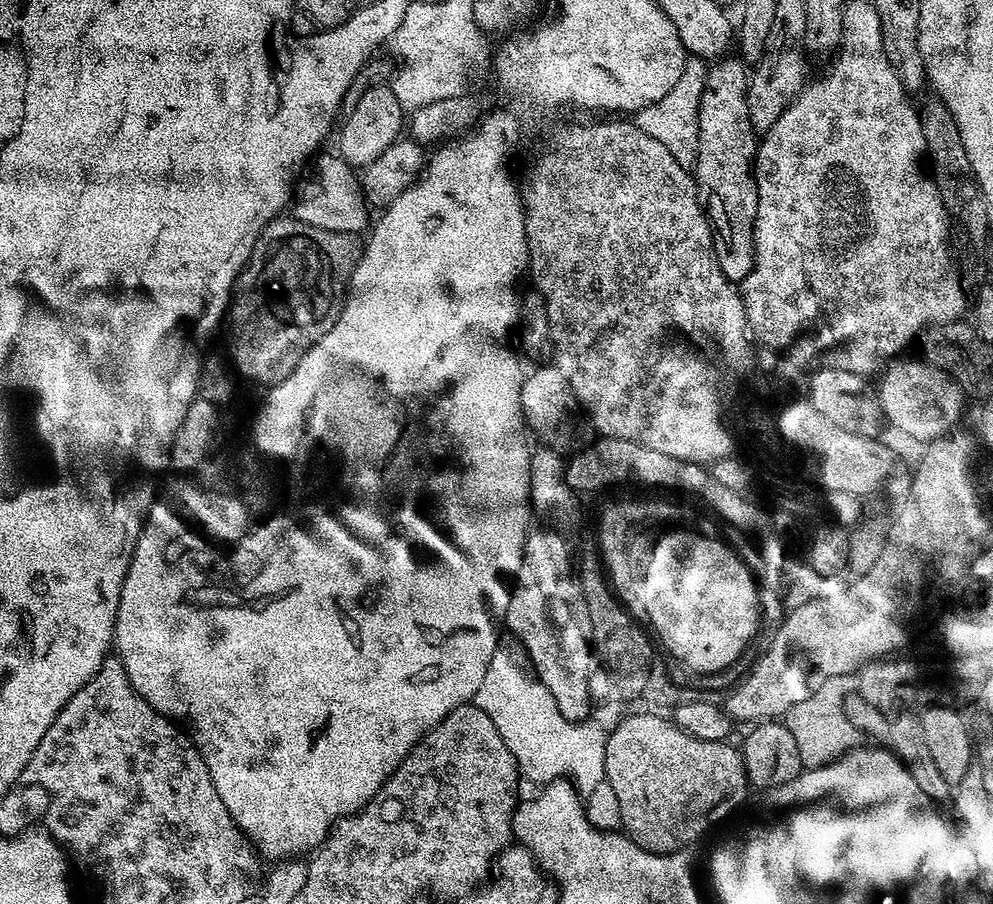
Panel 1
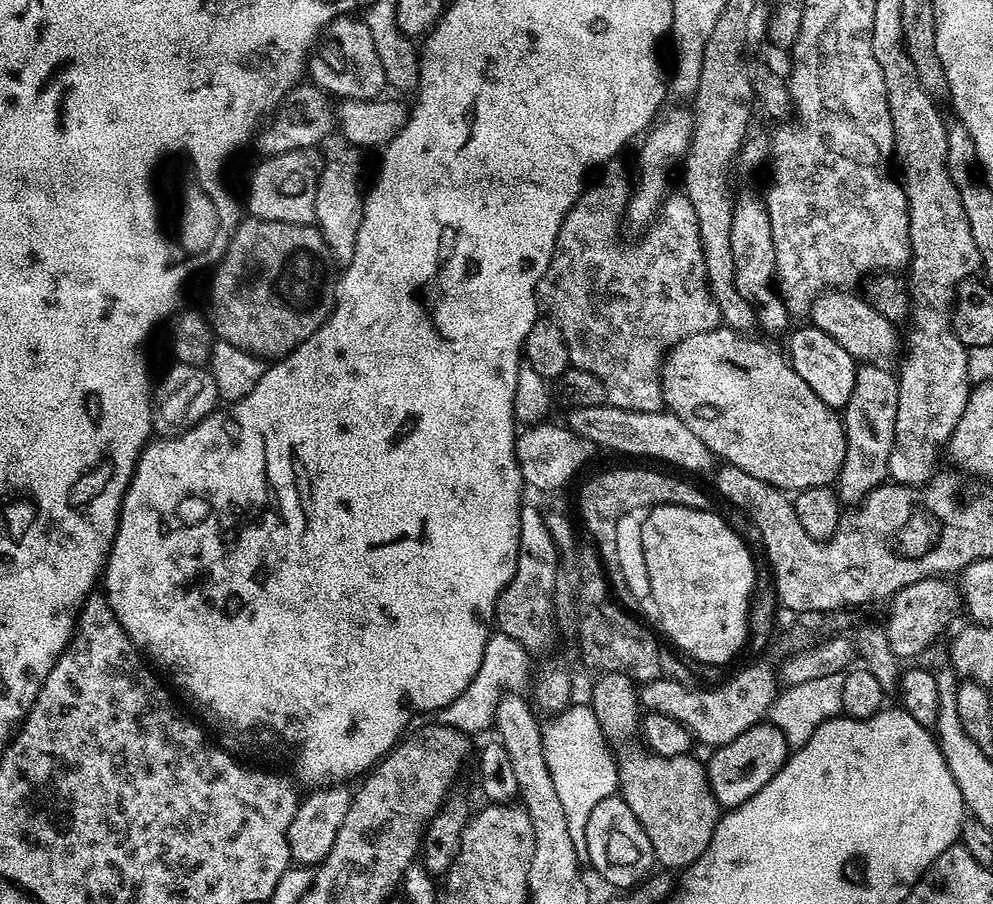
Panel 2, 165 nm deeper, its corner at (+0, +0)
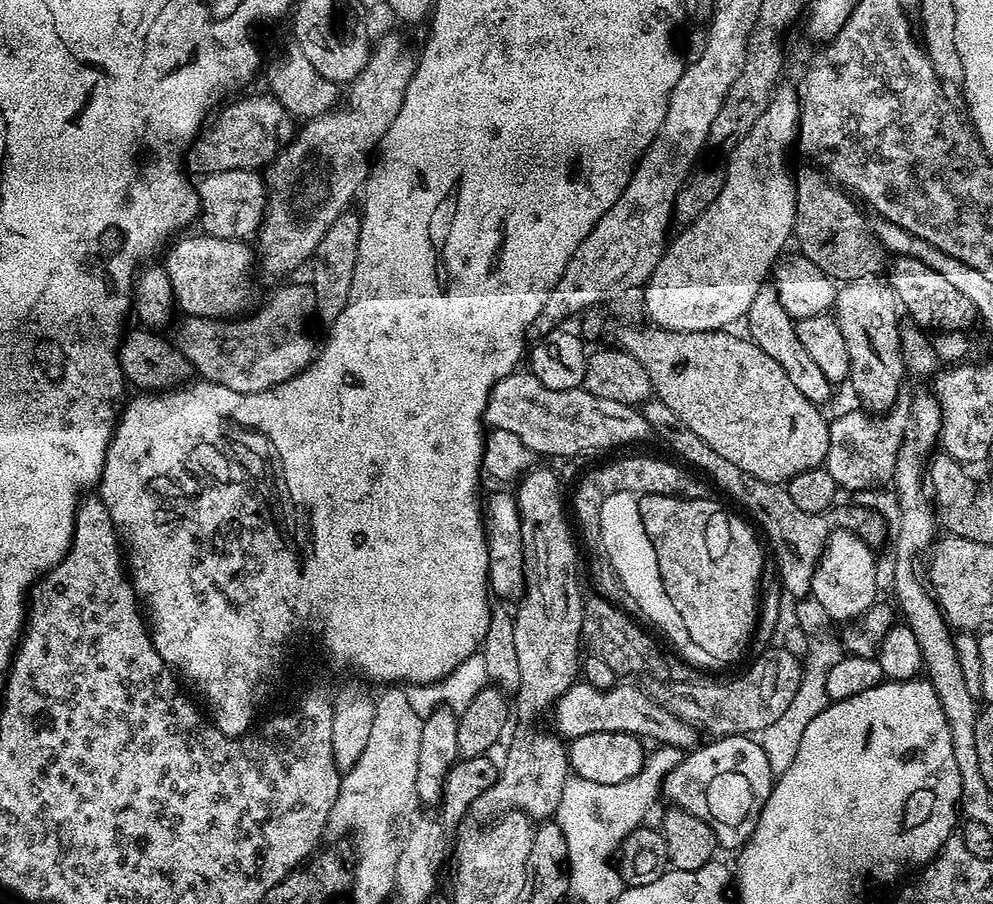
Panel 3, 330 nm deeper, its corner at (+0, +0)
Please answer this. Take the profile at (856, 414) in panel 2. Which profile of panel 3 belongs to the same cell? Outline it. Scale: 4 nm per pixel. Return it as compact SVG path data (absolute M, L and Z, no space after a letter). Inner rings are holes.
M859 276L836 289L835 322L846 338L850 354L850 385L860 395L865 409L872 414L884 414L895 408L901 399L906 361L902 351L902 307L898 294L888 282Z

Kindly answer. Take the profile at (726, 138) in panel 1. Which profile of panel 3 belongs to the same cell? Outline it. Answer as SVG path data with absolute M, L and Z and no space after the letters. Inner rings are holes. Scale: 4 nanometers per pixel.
M760 287L754 302L750 302L750 310L746 317L747 324L749 332L747 335L752 343L758 345L762 350L766 350L766 354L770 354L770 358L774 358L774 362L778 362L782 366L782 370L786 370L786 374L790 374L790 382L794 382L794 386L798 386L798 390L802 390L802 394L806 394L806 398L810 398L812 404L824 406L834 392L834 385L826 378L826 374L822 374L822 370L818 370L814 358L810 358L810 354L806 354L806 346L802 346L802 342L798 342L796 321L784 309L775 287Z

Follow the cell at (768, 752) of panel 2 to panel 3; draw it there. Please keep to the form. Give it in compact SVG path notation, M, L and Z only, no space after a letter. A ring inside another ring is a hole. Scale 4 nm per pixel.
M728 735L709 740L709 744L693 747L674 770L663 773L664 792L675 807L685 808L710 824L721 849L739 850L751 838L755 819L772 793L774 777L770 761L759 739L751 735Z

